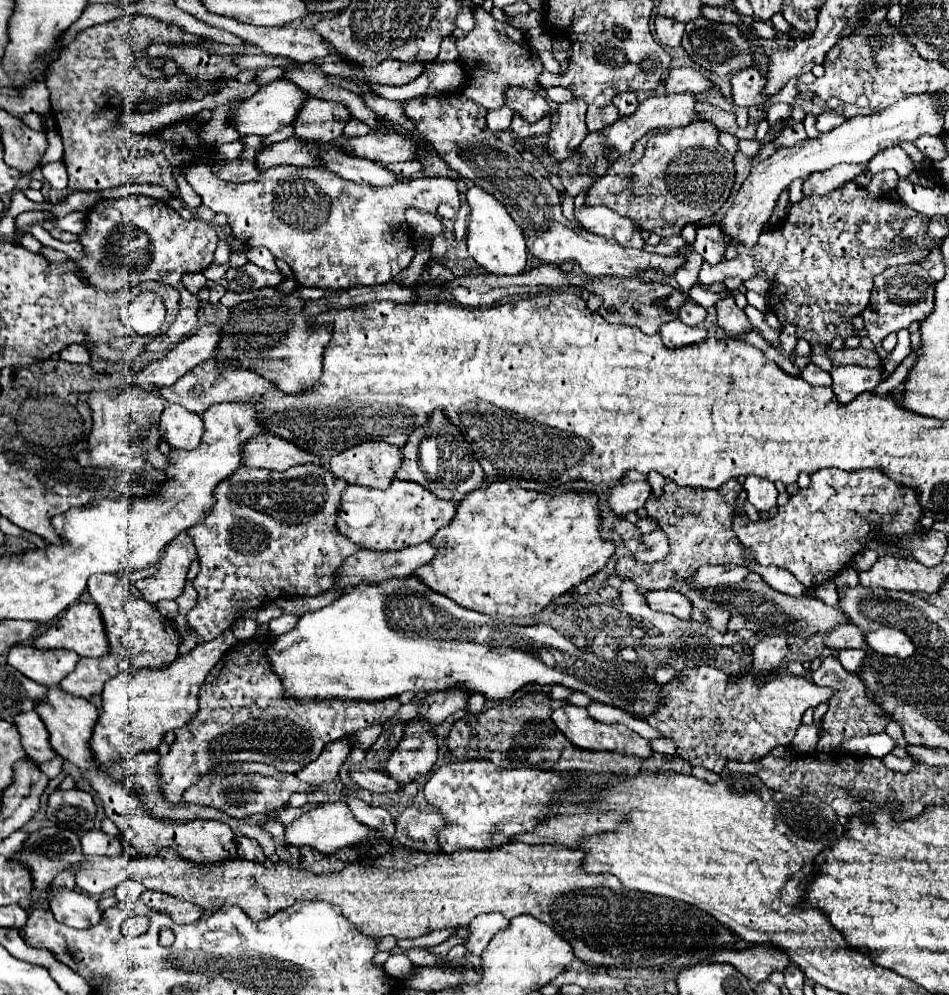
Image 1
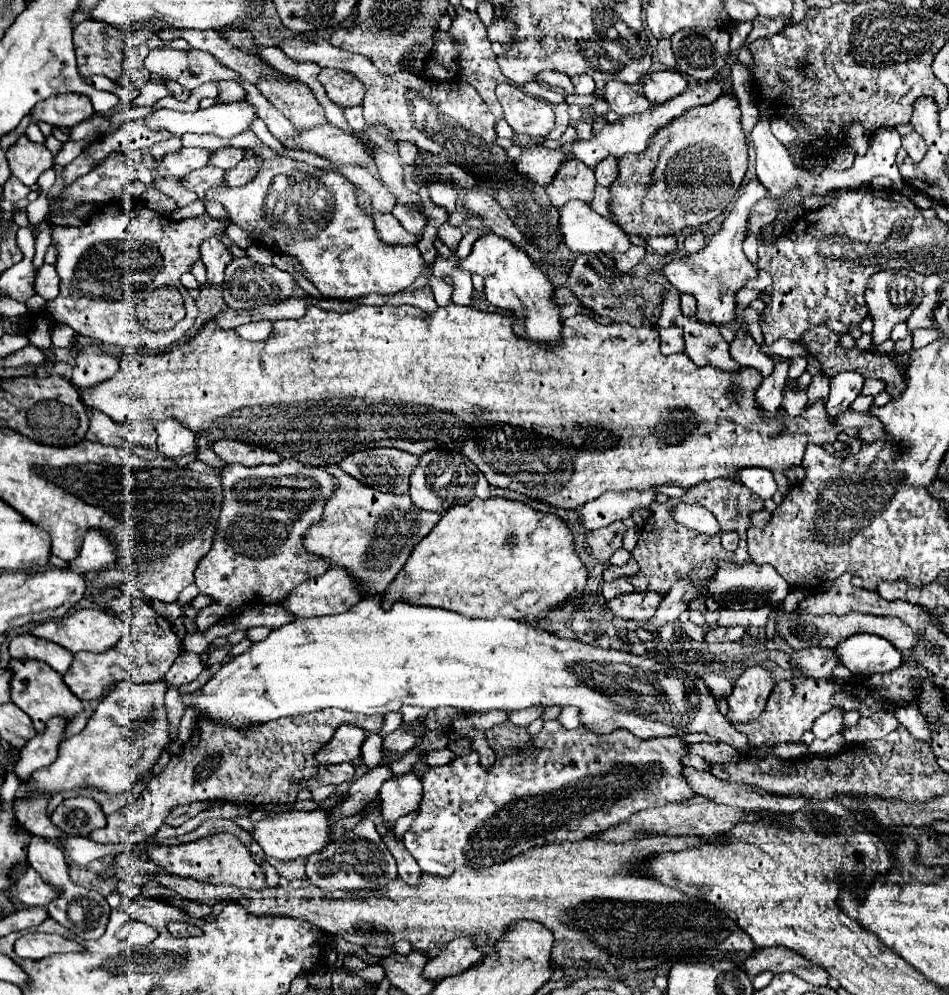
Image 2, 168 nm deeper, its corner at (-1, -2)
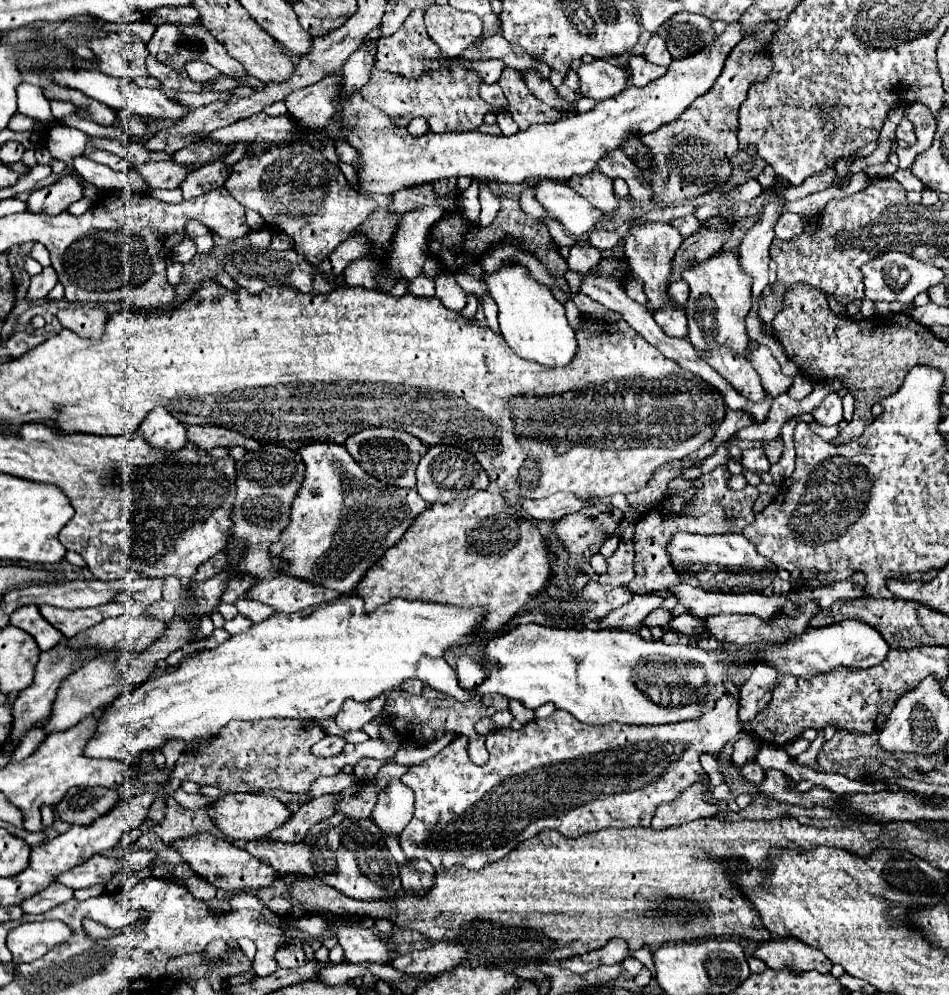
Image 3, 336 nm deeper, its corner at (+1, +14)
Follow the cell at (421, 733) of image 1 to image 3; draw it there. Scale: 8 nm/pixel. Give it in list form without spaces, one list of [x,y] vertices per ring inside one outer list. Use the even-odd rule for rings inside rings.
[[[392,778],[388,786],[378,794],[372,820],[386,834],[398,834],[406,828],[414,812],[412,790],[400,780]]]

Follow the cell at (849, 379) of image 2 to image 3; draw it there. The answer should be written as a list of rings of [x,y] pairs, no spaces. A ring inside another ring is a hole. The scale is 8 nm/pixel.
[[[830,392],[820,406],[814,408],[812,412],[814,420],[824,424],[824,426],[838,426],[844,416],[842,416],[842,396],[838,396],[836,392]]]

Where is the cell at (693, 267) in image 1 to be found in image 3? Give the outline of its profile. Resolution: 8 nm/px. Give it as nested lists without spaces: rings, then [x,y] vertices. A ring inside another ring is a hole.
[[[678,280],[678,282],[674,282],[674,284],[670,284],[670,298],[674,300],[674,302],[678,302],[678,304],[686,304],[686,300],[688,300],[688,294],[690,294],[690,288],[688,288],[688,284],[684,282],[684,280]]]

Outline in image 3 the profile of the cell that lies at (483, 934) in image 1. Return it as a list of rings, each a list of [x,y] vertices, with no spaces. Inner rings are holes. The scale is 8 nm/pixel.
[[[454,940],[434,942],[430,948],[412,950],[404,956],[396,956],[392,966],[404,974],[428,974],[438,976],[450,968],[466,962],[466,948]]]

